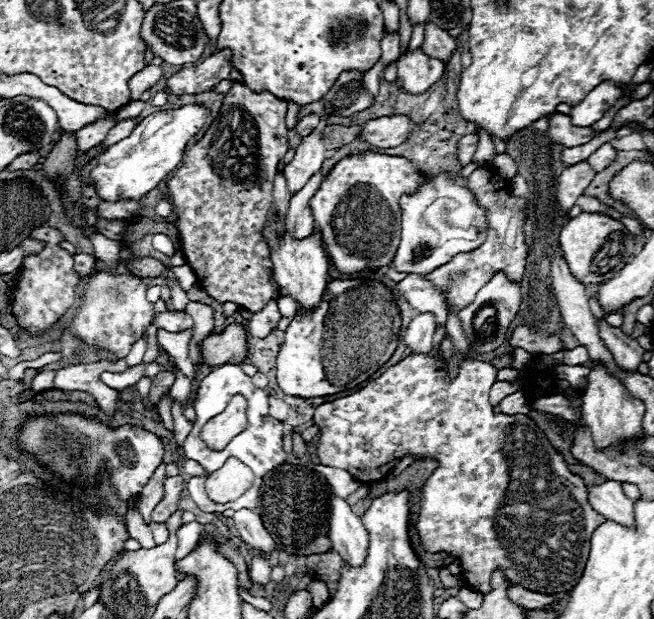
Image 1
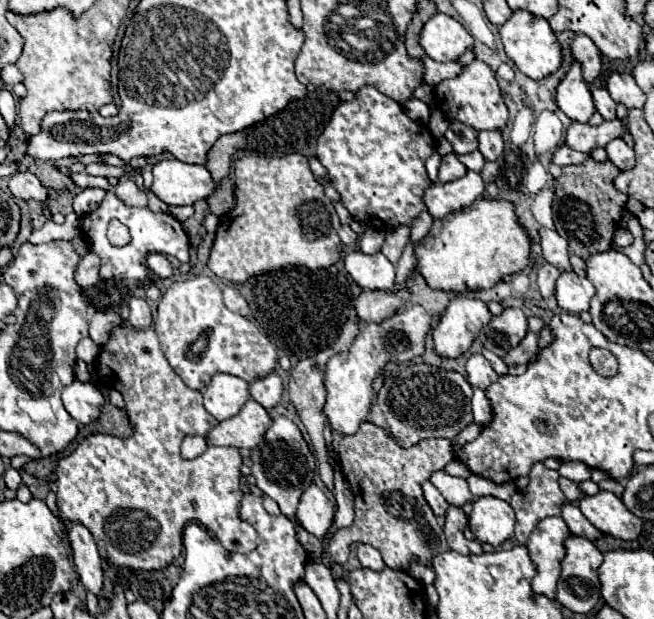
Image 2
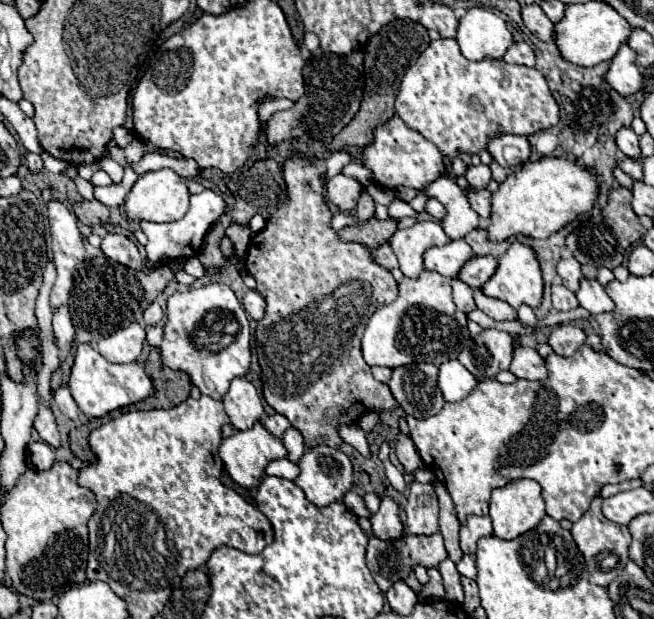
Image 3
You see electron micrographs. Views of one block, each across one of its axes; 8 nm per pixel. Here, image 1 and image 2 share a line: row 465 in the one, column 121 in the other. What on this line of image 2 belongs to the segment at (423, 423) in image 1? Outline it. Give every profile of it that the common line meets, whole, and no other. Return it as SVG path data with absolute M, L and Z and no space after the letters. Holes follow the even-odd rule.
M116 324L110 330L108 342L102 344L96 358L98 378L112 390L118 390L126 402L126 414L134 428L132 436L116 438L104 434L88 436L70 456L62 458L56 468L56 496L60 516L84 524L100 550L100 556L110 560L118 568L132 570L160 570L182 554L182 530L188 522L198 522L212 530L220 544L230 552L252 552L258 542L256 530L238 518L238 504L242 500L240 490L240 464L242 456L238 448L208 446L208 450L194 460L186 460L180 454L180 442L186 436L206 436L218 420L206 412L202 394L188 388L180 376L166 362L158 336L152 328L136 330L128 324Z

